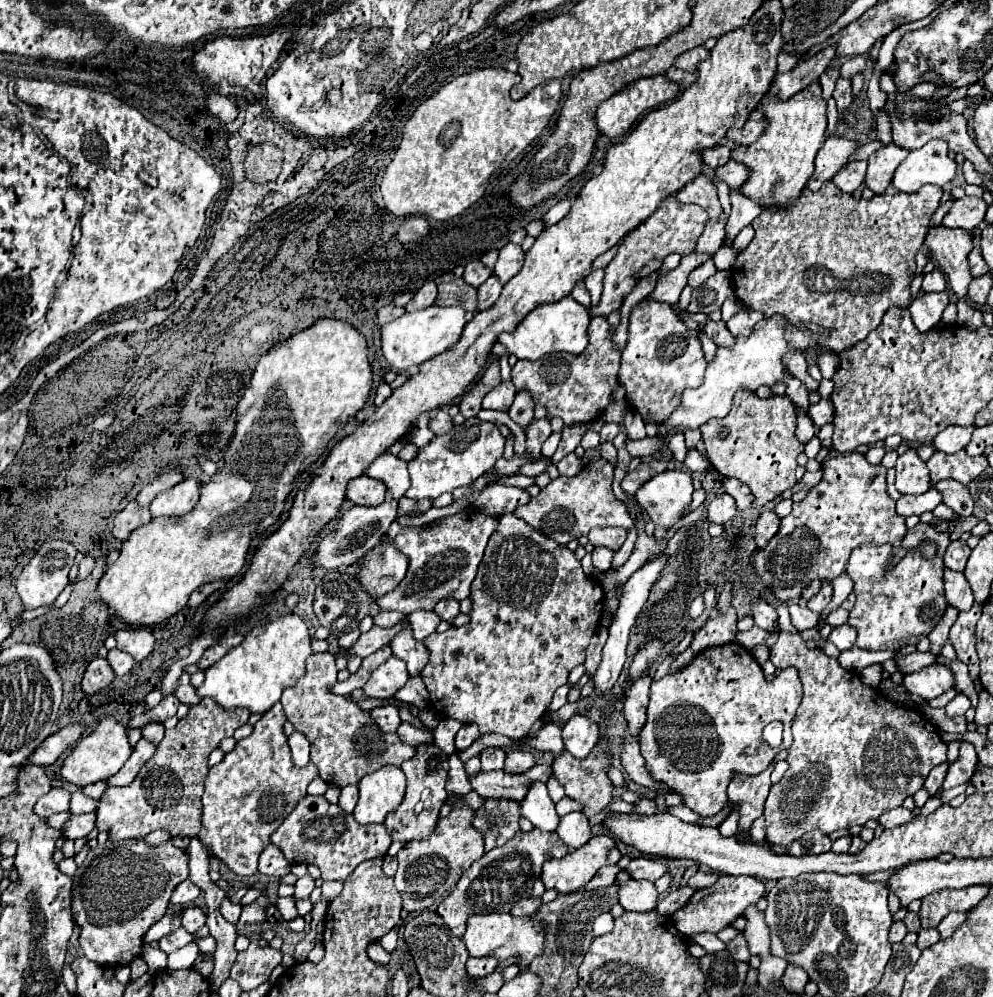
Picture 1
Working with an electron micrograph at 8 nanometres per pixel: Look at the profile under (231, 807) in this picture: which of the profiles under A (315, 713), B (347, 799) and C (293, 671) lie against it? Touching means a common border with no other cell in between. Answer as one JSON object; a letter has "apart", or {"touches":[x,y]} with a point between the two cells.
{"A":{"touches":[282,710]},"B":"apart","C":{"touches":[271,707]}}

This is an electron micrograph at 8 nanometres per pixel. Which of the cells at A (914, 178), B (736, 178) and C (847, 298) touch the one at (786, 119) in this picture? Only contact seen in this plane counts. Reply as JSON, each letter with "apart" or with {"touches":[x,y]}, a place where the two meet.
{"A":"apart","B":{"touches":[745,166]},"C":{"touches":[786,204]}}

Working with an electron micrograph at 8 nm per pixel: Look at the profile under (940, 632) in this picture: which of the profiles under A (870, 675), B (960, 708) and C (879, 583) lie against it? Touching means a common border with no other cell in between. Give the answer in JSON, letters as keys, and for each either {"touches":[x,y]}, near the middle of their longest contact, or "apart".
{"A":"apart","B":"apart","C":{"touches":[938,621]}}

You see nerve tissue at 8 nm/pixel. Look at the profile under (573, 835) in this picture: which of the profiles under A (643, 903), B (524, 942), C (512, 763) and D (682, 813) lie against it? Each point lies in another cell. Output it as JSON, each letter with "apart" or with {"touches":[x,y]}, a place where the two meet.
{"A":"apart","B":"apart","C":"apart","D":"apart"}

